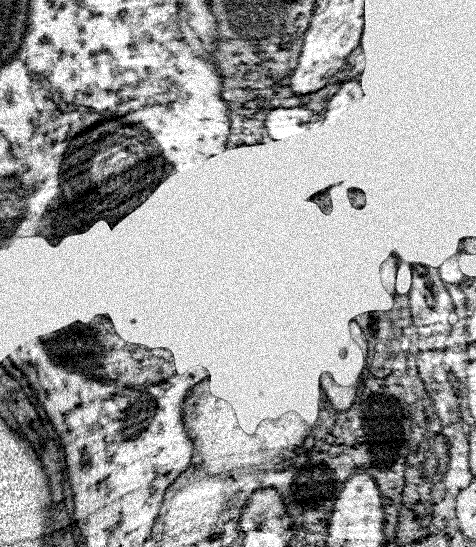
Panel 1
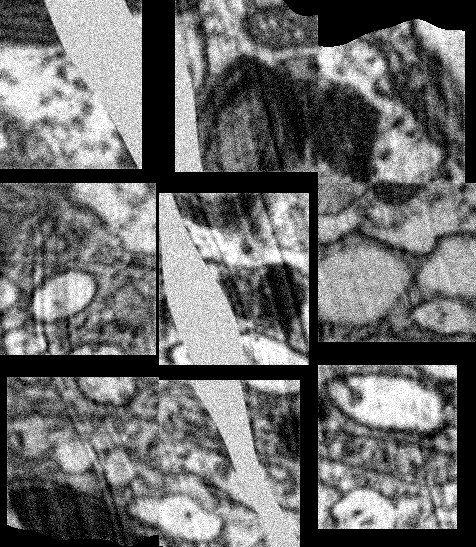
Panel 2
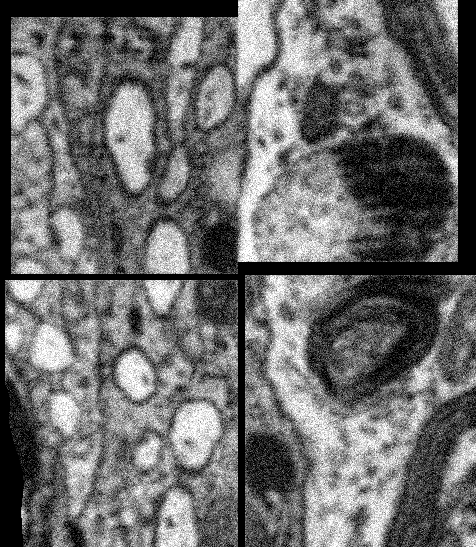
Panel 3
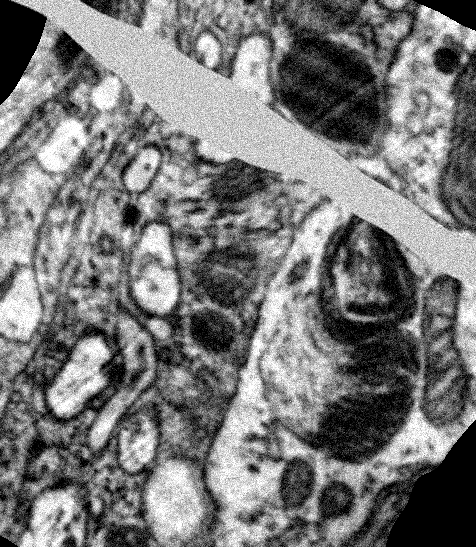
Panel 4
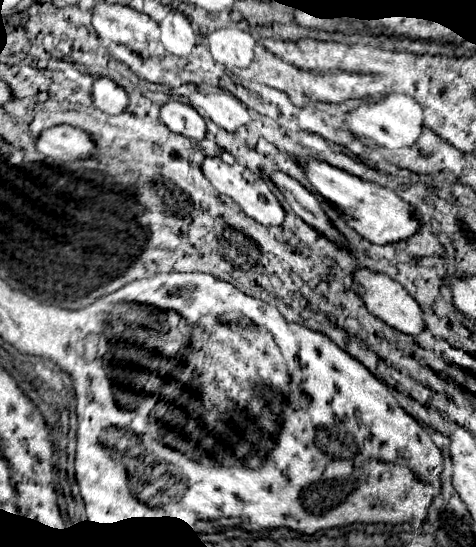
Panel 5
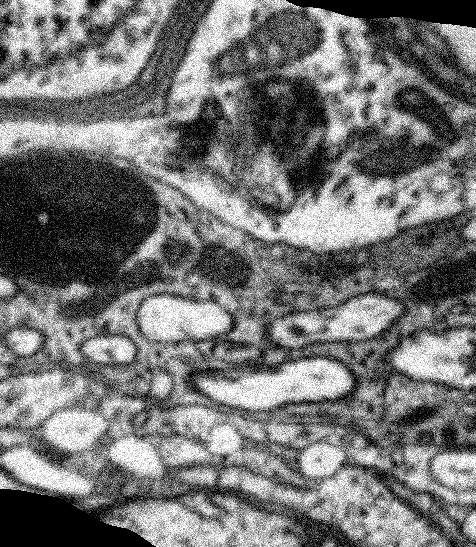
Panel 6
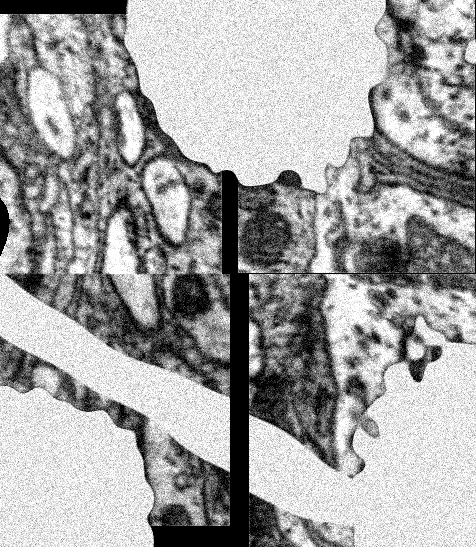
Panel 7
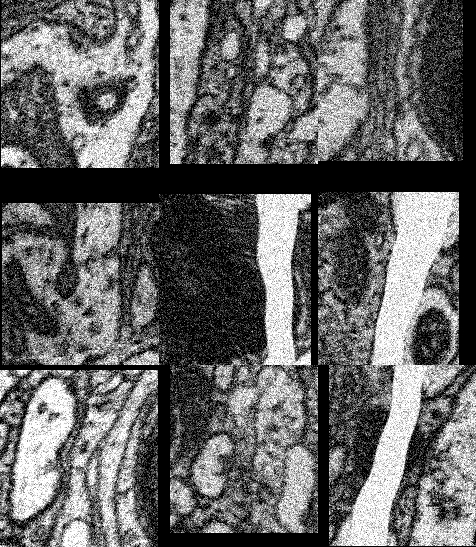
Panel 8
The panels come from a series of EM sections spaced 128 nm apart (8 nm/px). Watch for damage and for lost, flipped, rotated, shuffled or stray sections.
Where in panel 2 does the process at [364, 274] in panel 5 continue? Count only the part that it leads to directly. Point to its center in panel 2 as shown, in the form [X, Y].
[451, 316]

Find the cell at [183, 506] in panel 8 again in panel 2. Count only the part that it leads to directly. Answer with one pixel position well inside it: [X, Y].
[262, 358]

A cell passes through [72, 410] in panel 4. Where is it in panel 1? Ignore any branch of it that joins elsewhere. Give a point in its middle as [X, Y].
[356, 531]

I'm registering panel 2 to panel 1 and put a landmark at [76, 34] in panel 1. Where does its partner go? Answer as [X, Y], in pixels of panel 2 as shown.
[49, 77]

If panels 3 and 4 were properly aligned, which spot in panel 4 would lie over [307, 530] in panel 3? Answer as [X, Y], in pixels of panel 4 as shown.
[391, 64]

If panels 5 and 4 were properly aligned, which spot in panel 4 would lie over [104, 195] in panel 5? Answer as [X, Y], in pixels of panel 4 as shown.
[287, 96]

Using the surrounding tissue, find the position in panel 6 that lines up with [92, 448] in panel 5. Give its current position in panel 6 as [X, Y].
[187, 49]

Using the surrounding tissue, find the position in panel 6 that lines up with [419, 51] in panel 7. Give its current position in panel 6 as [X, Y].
[55, 52]

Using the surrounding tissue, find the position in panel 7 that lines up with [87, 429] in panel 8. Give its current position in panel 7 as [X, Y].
[94, 236]

